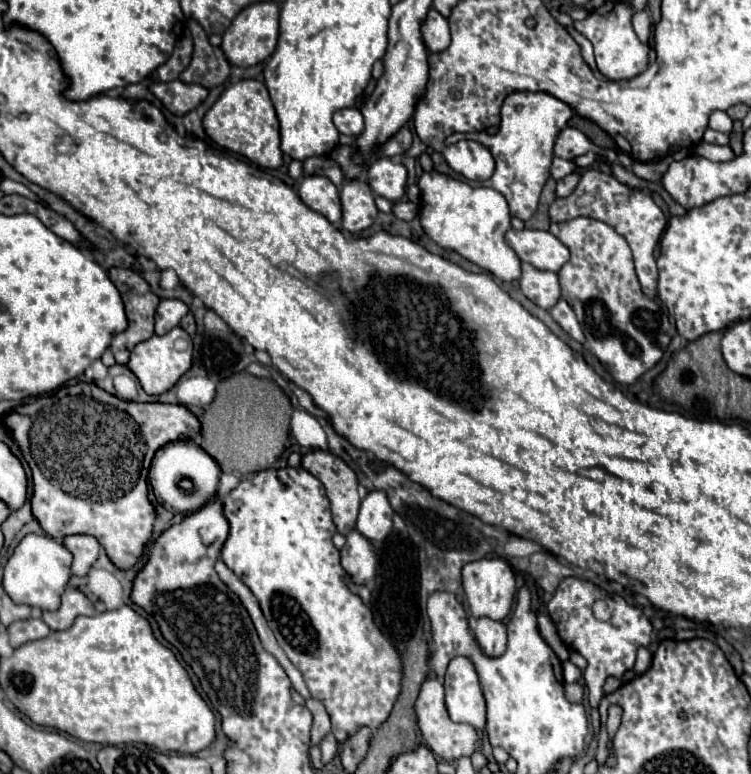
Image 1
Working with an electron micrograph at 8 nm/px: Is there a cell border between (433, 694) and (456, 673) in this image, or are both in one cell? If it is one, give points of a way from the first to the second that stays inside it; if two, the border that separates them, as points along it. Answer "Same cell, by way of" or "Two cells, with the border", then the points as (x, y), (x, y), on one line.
Two cells, with the border (443, 680), (445, 689), (445, 702), (449, 716), (455, 722), (471, 724), (471, 726), (474, 726), (476, 729), (480, 731)

